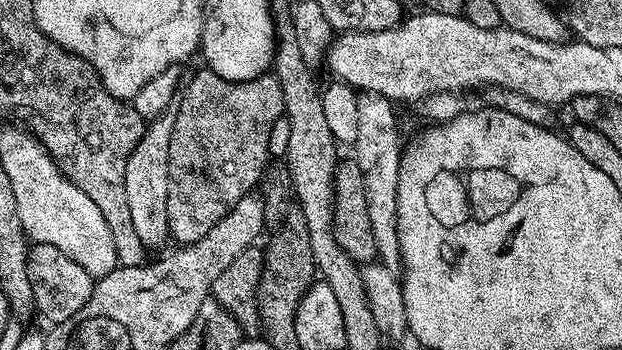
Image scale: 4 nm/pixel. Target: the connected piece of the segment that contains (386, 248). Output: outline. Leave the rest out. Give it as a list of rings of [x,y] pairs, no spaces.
[[[374,94],[360,95],[356,102],[357,136],[353,143],[353,159],[361,166],[361,178],[365,178],[365,198],[369,201],[369,219],[373,226],[373,238],[377,245],[378,263],[386,268],[398,269],[402,265],[401,238],[397,238],[397,178],[405,147],[399,138],[399,120],[395,117],[396,105],[384,96]]]

